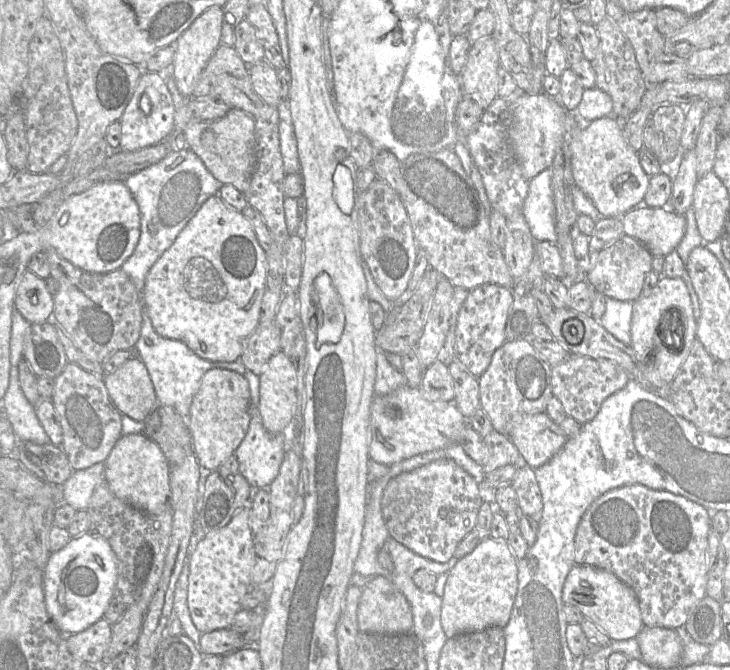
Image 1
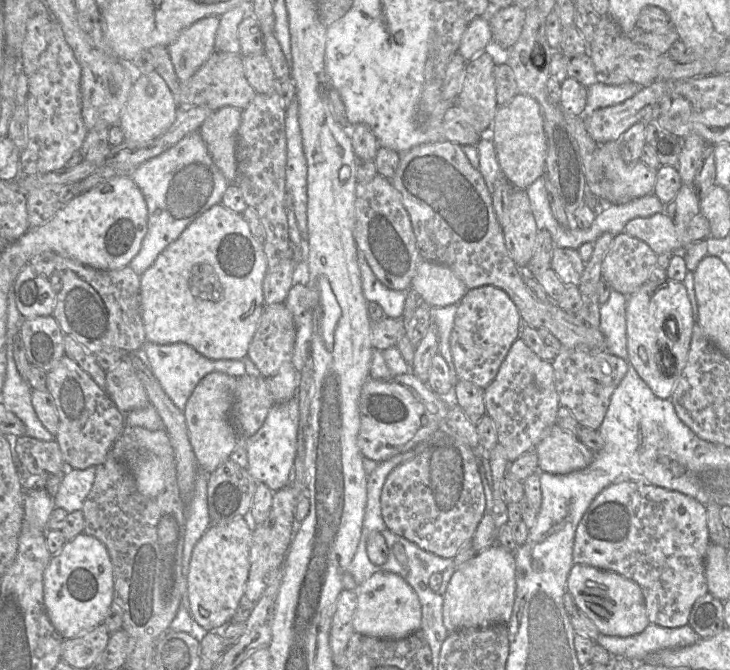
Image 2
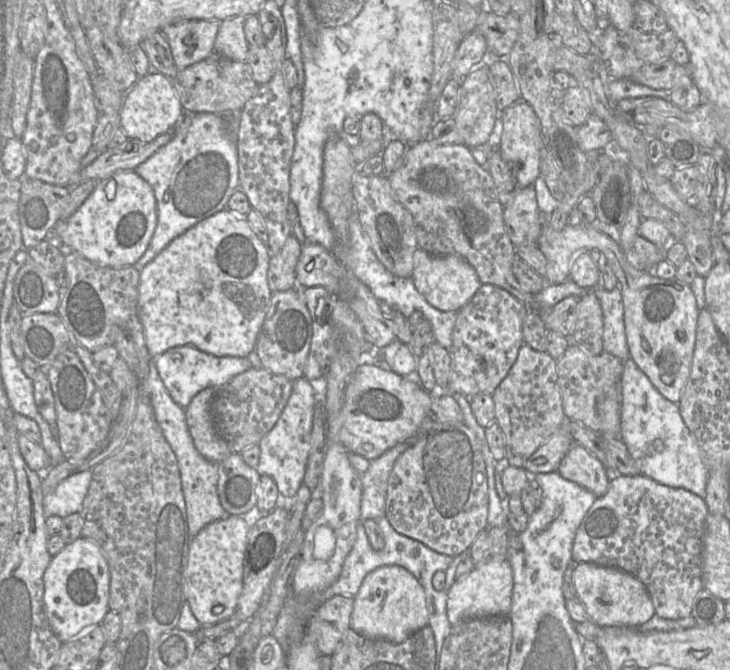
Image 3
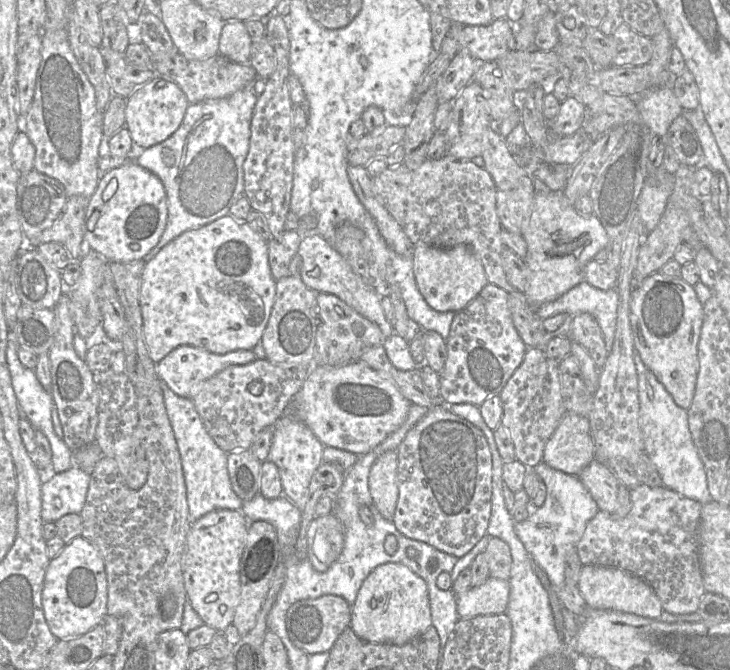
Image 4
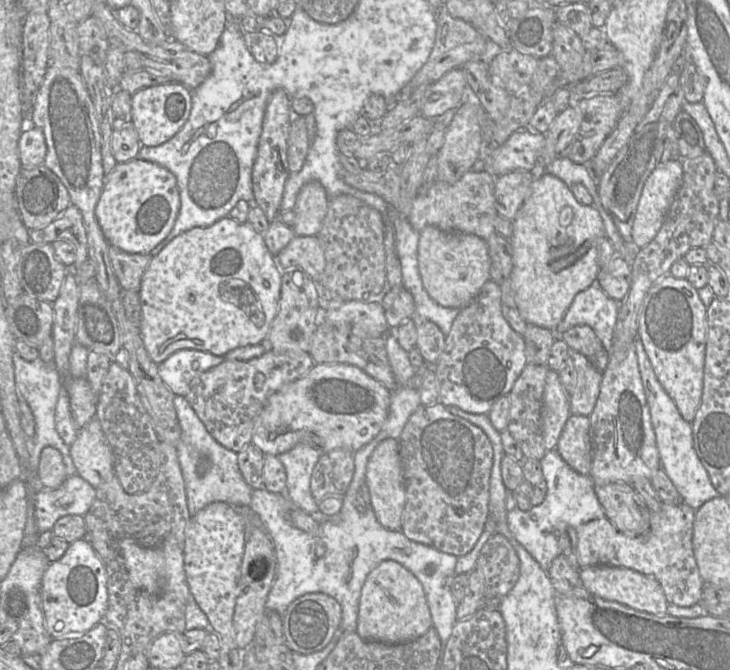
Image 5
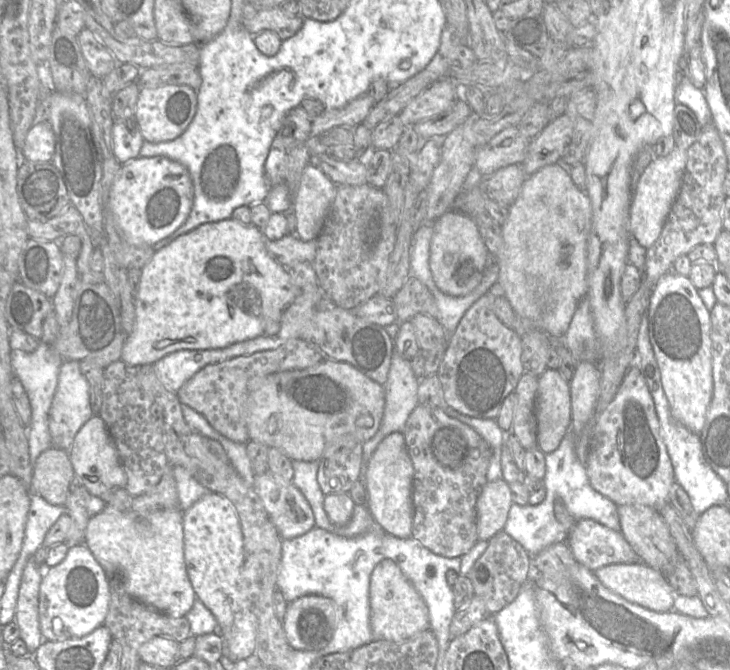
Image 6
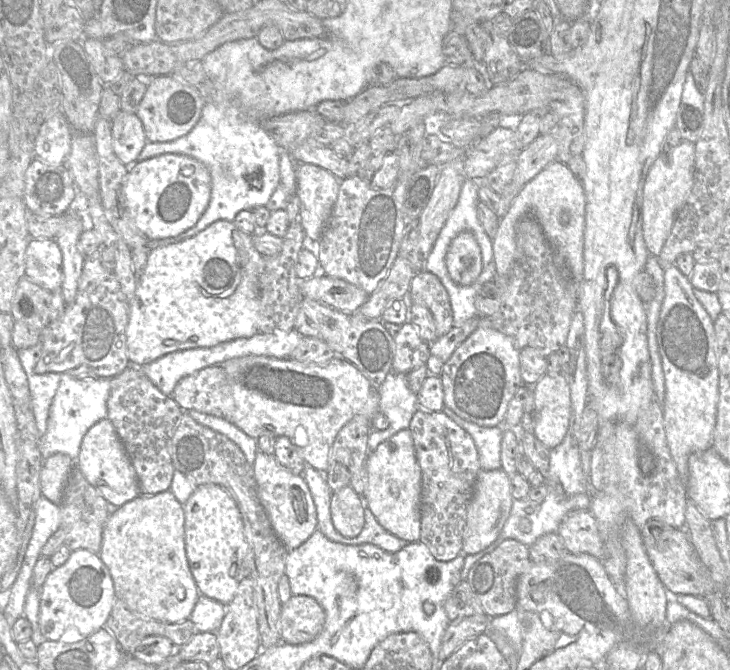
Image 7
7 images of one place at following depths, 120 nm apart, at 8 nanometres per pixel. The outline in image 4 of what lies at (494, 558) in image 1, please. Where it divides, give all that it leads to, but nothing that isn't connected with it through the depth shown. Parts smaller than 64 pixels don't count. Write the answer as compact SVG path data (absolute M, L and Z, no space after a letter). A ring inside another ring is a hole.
M488 577L480 586L470 587L457 596L459 618L496 615L506 612L510 594L509 580Z

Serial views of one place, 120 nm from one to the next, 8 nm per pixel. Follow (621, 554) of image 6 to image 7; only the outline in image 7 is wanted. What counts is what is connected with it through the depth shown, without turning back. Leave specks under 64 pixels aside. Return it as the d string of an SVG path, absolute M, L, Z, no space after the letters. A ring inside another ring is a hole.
M589 510L570 512L559 525L557 533L560 535L567 552L590 554L603 561L604 544L597 521Z

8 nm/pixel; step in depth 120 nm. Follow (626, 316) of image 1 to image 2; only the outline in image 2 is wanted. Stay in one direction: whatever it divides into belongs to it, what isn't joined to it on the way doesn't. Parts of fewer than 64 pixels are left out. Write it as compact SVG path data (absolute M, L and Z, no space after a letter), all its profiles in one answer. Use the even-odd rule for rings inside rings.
M612 290L608 301L600 306L600 330L605 337L605 348L611 354L628 361L626 334L626 306L628 296Z

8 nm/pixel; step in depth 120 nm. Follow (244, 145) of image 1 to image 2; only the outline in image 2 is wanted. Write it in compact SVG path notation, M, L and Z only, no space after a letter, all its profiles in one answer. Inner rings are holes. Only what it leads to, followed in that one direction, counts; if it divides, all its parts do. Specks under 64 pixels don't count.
M226 106L212 112L198 130L214 164L231 184L237 177L237 133L241 117L241 110Z

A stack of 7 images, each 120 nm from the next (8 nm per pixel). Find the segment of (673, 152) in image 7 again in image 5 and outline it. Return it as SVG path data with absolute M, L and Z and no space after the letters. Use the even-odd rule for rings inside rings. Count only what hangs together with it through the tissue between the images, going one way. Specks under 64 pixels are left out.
M669 159L658 163L651 172L642 189L632 226L632 244L635 247L643 248L655 238L681 185L682 177L681 160Z

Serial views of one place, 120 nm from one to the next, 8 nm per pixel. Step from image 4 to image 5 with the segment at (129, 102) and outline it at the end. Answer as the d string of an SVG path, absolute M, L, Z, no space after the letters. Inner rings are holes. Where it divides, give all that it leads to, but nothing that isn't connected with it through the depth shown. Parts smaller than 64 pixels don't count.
M177 82L150 86L135 92L131 97L131 124L141 145L155 147L170 140L186 123L191 107L191 90Z

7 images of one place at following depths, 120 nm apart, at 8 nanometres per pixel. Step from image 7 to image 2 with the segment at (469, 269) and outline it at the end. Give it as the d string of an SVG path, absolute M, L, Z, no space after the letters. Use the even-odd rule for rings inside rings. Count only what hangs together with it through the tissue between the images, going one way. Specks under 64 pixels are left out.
M424 259L419 262L410 286L431 307L458 304L468 290L449 267Z

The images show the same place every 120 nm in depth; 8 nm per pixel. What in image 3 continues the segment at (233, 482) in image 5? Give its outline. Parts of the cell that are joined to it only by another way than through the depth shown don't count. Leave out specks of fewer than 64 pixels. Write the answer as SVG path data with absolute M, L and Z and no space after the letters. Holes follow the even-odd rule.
M153 357L150 358L149 374L144 380L143 386L151 399L155 418L178 462L191 542L207 524L228 516L220 503L217 493L219 463L207 460L196 449L187 426L185 409L171 398L156 369Z

